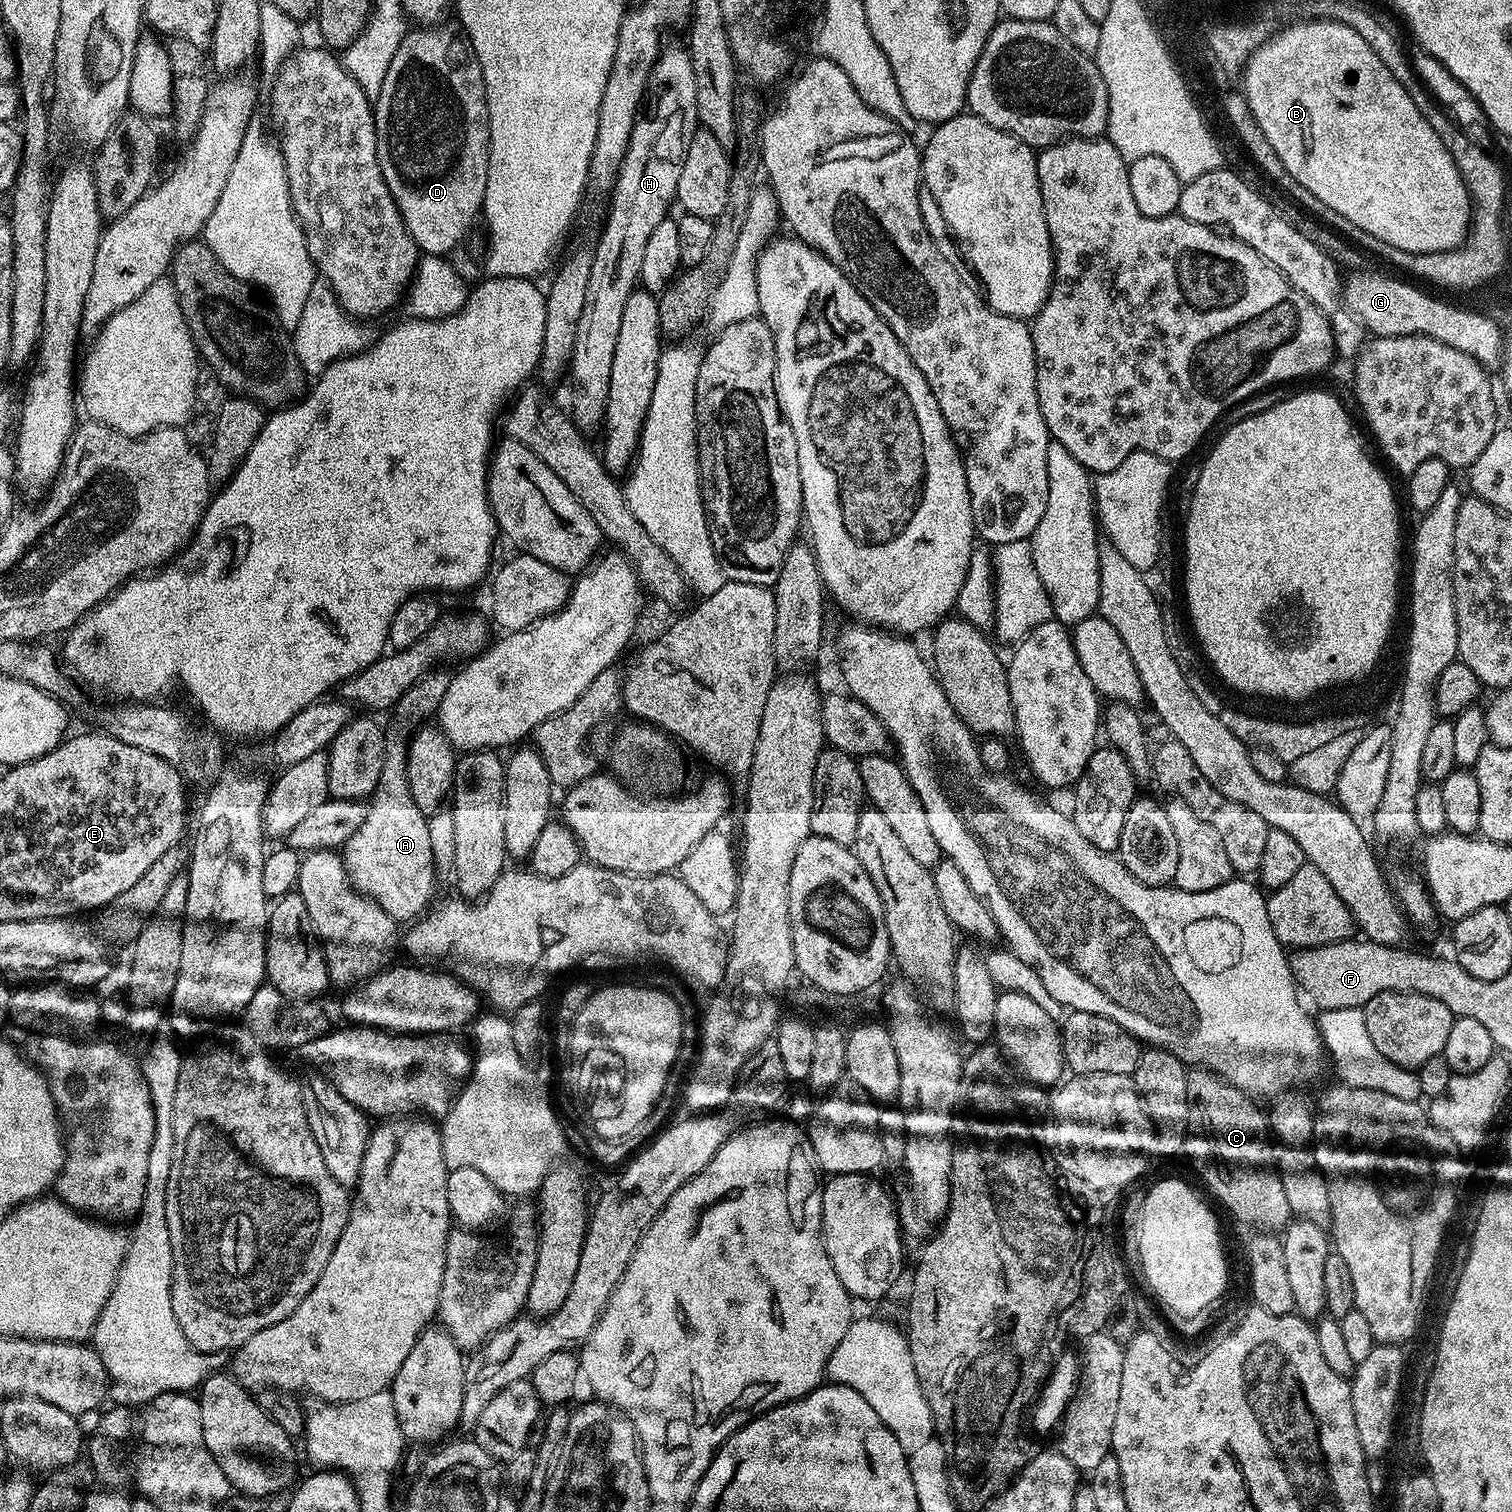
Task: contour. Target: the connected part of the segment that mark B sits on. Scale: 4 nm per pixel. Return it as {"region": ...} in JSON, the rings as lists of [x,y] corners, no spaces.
{"region":[[[1301,19],[1299,23],[1290,24],[1274,33],[1252,53],[1244,67],[1243,80],[1242,100],[1247,111],[1248,108],[1252,111],[1252,116],[1260,127],[1257,128],[1259,135],[1264,136],[1266,142],[1270,142],[1270,146],[1274,146],[1275,153],[1294,181],[1310,190],[1310,194],[1314,194],[1318,202],[1324,202],[1335,213],[1342,214],[1348,225],[1364,230],[1366,234],[1373,235],[1389,246],[1408,252],[1446,251],[1459,249],[1464,244],[1472,223],[1472,199],[1468,197],[1468,187],[1464,184],[1462,174],[1454,158],[1450,158],[1450,150],[1446,150],[1442,138],[1434,134],[1430,122],[1422,118],[1422,110],[1414,106],[1414,98],[1406,94],[1402,81],[1394,78],[1394,74],[1390,74],[1390,70],[1382,66],[1382,58],[1378,58],[1378,54],[1370,50],[1370,45],[1366,43],[1366,38],[1362,38],[1362,34],[1350,30],[1350,26],[1339,24],[1337,20]]]}

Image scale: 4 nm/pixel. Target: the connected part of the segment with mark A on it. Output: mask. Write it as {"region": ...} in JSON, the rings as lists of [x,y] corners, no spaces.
{"region":[[[437,666],[431,672],[423,672],[398,698],[393,718],[384,728],[384,765],[378,778],[378,786],[372,791],[370,804],[376,807],[376,813],[368,810],[365,821],[354,834],[350,835],[342,847],[344,865],[352,885],[368,896],[390,918],[398,922],[415,921],[425,915],[432,891],[438,885],[436,867],[432,861],[430,850],[430,826],[425,809],[414,802],[408,785],[408,741],[412,733],[425,722],[437,715],[442,698],[446,698],[446,690],[452,682],[452,676],[443,672],[443,667]]]}

